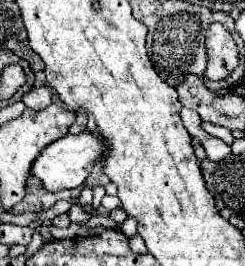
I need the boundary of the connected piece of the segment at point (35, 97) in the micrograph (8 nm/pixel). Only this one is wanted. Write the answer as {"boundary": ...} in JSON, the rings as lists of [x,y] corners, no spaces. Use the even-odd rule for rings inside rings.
{"boundary":[[[39,86],[39,88],[31,88],[31,92],[23,96],[23,102],[27,108],[43,110],[51,104],[51,98],[53,98],[53,90],[49,86]]]}

